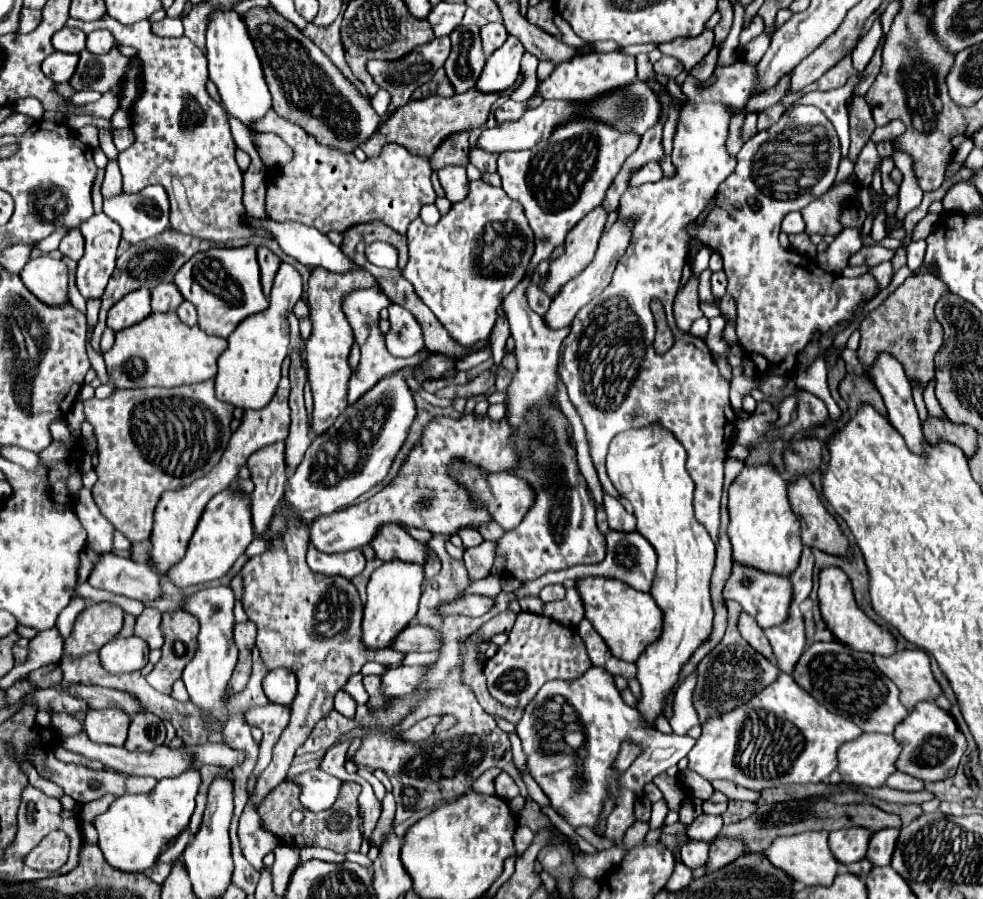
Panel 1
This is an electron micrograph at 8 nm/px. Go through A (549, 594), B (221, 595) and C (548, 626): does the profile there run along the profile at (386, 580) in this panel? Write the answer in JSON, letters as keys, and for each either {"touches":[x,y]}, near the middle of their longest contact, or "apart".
{"A":"apart","B":"apart","C":"apart"}

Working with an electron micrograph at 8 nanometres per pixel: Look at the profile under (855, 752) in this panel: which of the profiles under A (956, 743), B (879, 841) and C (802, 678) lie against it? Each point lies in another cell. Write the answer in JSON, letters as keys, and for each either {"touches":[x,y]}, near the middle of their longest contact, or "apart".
{"A":{"touches":[899,752]},"B":"apart","C":{"touches":[878,732]}}

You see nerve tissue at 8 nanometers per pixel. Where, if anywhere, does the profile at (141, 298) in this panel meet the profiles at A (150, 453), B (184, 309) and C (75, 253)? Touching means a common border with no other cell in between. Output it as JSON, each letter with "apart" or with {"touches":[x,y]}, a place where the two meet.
{"A":"apart","B":"apart","C":"apart"}

